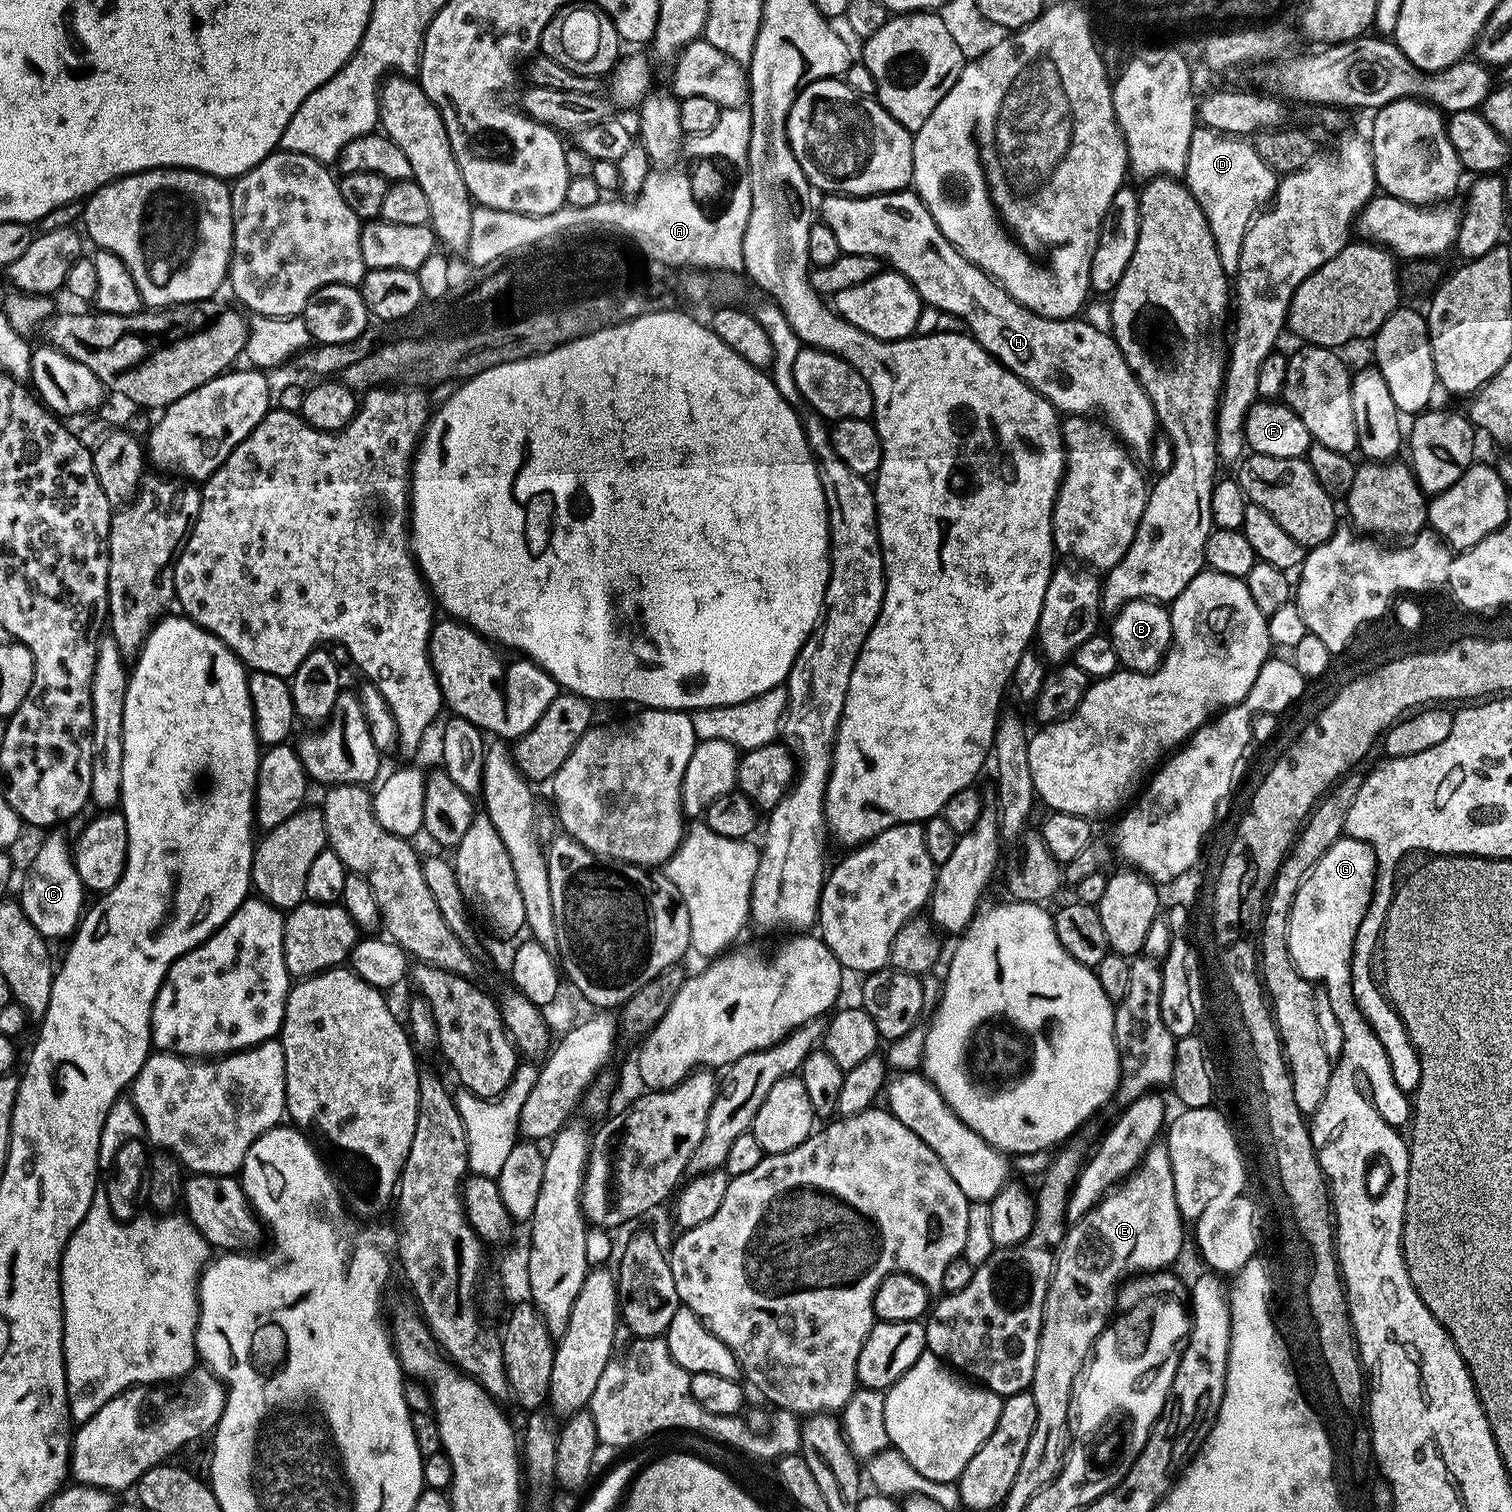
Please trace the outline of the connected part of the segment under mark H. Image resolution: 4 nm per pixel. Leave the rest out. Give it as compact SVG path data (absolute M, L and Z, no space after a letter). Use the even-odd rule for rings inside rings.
M901 190L898 192L883 192L881 196L842 196L839 194L828 194L823 197L824 201L819 201L818 216L826 226L830 226L830 230L834 230L835 236L838 238L838 246L841 253L844 254L866 254L867 256L875 256L889 260L891 267L895 271L901 272L906 279L914 286L914 290L920 295L921 301L927 307L938 308L941 313L957 316L962 323L968 324L967 331L971 333L974 339L987 350L989 356L993 356L1003 368L1008 368L1018 377L1019 380L1026 381L1034 391L1042 398L1046 398L1052 403L1057 413L1067 414L1068 416L1086 416L1091 417L1095 414L1102 418L1103 423L1116 433L1121 444L1132 453L1133 457L1140 462L1151 461L1152 443L1155 442L1158 435L1158 425L1156 423L1156 411L1150 402L1150 398L1146 394L1146 390L1137 380L1136 375L1130 370L1130 366L1126 362L1126 358L1122 354L1122 350L1118 350L1116 340L1112 337L1111 331L1095 328L1092 324L1087 324L1084 318L1073 318L1071 320L1051 320L1045 316L1039 316L1031 312L1029 308L1023 308L1018 301L1010 298L1007 290L996 283L991 276L987 276L981 268L970 263L961 252L952 245L946 238L946 234L942 234L942 230L938 230L938 222L934 222L934 218L930 214L930 210L926 210L926 206L921 202L920 197L912 190Z

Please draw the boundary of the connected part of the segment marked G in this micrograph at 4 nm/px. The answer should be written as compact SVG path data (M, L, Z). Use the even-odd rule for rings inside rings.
M1347 834L1340 837L1318 858L1315 866L1308 871L1308 876L1298 886L1298 894L1294 894L1294 906L1288 919L1288 945L1290 958L1305 980L1315 982L1330 998L1330 1007L1338 1018L1338 1026L1342 1026L1342 1054L1344 1056L1388 1056L1378 1042L1371 1026L1365 1022L1364 1015L1358 1010L1356 999L1352 997L1352 951L1356 948L1360 927L1364 924L1364 915L1372 904L1372 891L1376 888L1378 865L1376 852L1369 844L1355 840Z

